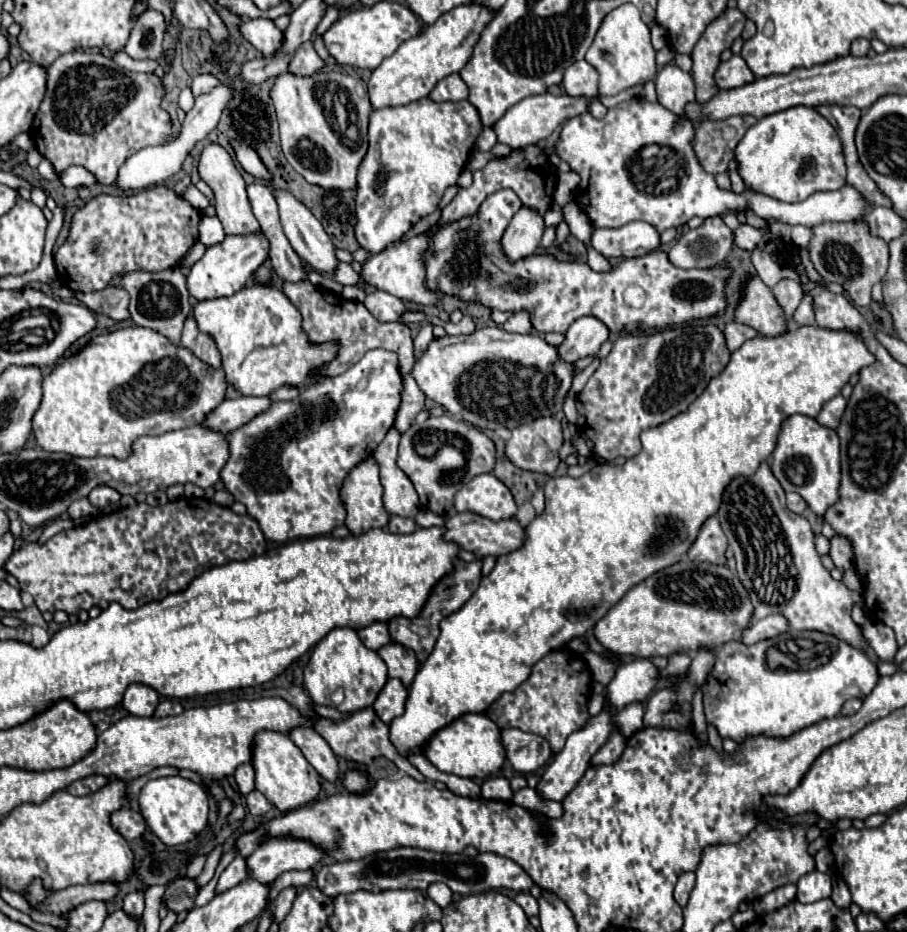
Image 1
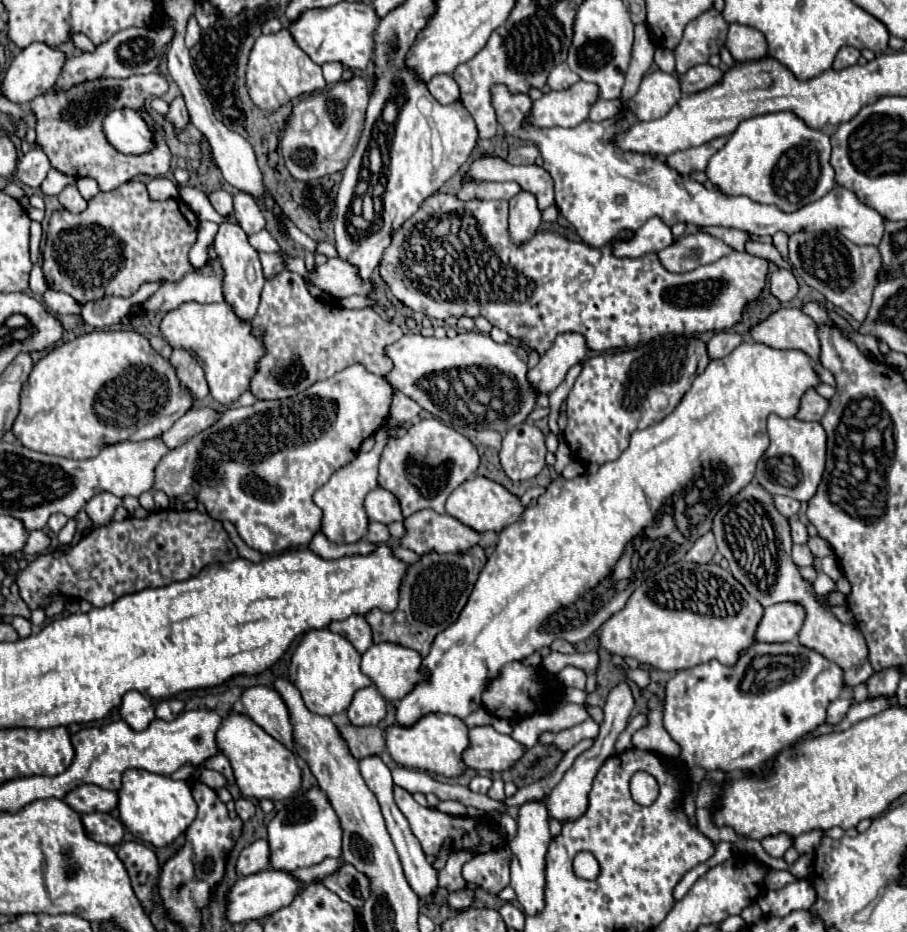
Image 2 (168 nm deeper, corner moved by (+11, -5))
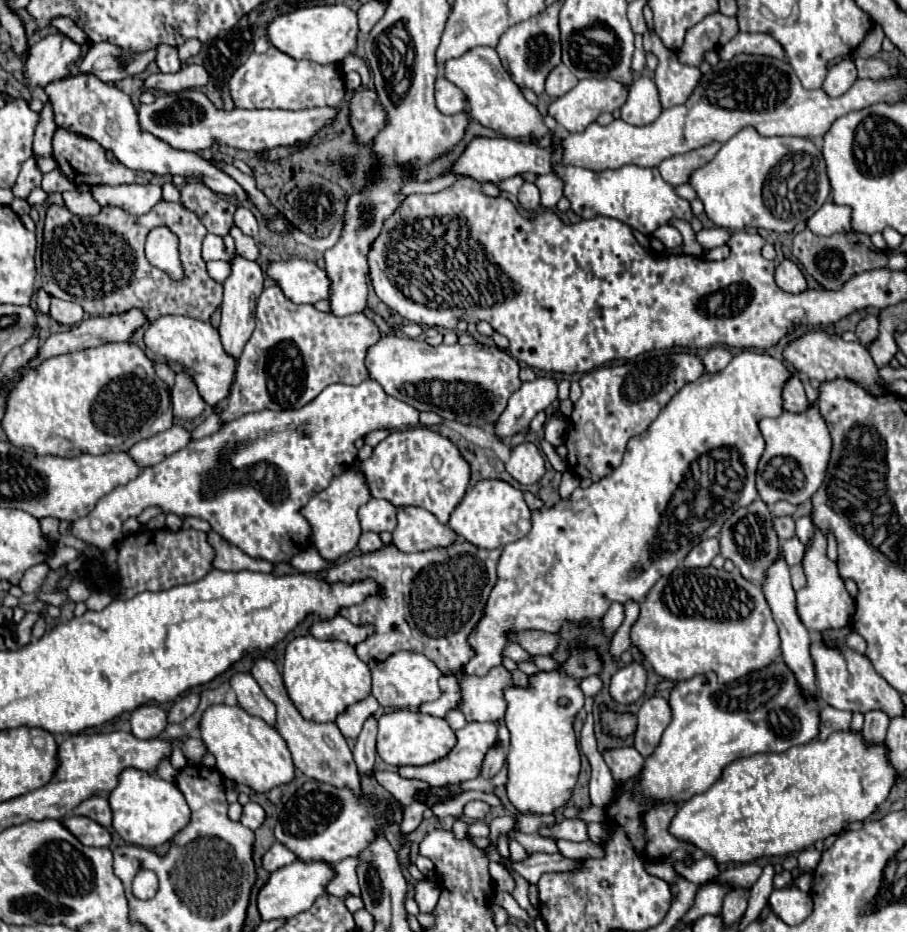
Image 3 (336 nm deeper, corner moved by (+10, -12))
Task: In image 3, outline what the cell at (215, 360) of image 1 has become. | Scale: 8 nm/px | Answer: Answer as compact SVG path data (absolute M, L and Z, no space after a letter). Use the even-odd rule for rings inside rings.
M185 371L177 373L175 385L171 389L171 399L173 399L173 413L175 417L181 417L181 419L195 419L205 409L205 401L199 395L195 381Z

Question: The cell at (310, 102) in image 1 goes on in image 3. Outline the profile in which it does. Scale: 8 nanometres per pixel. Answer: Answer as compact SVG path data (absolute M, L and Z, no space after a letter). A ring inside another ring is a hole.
M357 89L349 99L349 125L359 145L373 141L377 131L385 123L385 113L377 101L377 93L369 89Z

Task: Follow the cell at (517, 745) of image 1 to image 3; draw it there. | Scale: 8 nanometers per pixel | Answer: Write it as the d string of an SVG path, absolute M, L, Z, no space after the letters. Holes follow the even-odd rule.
M487 721L487 723L467 723L463 729L459 729L457 735L457 745L451 749L451 753L439 763L431 763L427 767L399 767L399 775L403 777L415 777L421 781L427 781L431 787L439 787L445 783L457 783L465 779L475 779L479 777L483 769L483 761L489 749L497 745L497 729L503 725L503 721Z

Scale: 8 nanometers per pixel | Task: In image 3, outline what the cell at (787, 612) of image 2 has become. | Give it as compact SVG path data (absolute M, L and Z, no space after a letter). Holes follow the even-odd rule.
M815 529L815 539L809 551L805 551L803 569L807 575L807 587L795 593L797 599L797 615L809 633L823 633L829 629L841 629L851 623L851 615L855 613L855 599L845 591L843 579L837 573L837 565L827 557L827 539L823 533Z

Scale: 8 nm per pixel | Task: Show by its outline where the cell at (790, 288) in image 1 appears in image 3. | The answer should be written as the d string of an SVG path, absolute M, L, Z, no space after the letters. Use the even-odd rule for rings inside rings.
M783 261L777 267L775 281L777 281L777 287L783 289L785 293L801 293L807 287L801 269L793 261Z

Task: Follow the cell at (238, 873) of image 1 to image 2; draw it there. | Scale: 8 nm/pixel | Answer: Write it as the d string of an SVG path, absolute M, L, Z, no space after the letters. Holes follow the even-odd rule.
M256 840L254 844L250 844L248 848L244 848L240 852L236 870L242 876L266 870L270 866L270 846L266 840Z

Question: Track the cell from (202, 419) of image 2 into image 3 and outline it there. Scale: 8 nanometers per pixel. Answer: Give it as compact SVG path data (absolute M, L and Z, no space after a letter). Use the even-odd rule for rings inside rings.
M173 425L171 429L155 435L155 437L135 443L129 449L129 455L141 467L151 467L155 463L161 463L169 455L181 451L183 447L187 447L189 441L191 441L191 431L187 431L183 425Z

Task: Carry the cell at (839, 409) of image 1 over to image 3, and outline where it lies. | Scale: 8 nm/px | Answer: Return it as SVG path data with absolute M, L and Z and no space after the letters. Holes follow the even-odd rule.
M793 375L793 377L787 381L785 389L783 389L783 407L785 407L785 411L789 411L789 413L805 413L805 411L811 407L809 399L805 397L803 383L799 381L797 375Z

